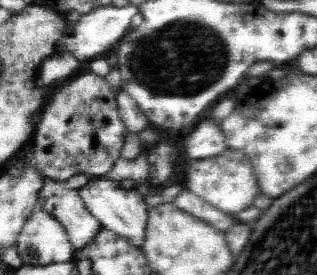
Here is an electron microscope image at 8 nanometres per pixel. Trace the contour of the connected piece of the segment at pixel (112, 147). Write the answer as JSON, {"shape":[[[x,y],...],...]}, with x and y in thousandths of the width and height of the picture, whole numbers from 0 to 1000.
{"shape":[[[281,258],[278,269],[259,269],[259,276],[240,269],[240,276],[227,280],[227,298],[215,298],[215,313],[189,313],[196,327],[170,342],[170,356],[145,375],[145,393],[129,407],[101,502],[114,618],[177,662],[208,662],[237,633],[315,644],[347,625],[356,593],[382,571],[382,538],[391,524],[391,495],[397,495],[397,462],[379,433],[366,353],[334,287],[306,269],[284,269]]]}

